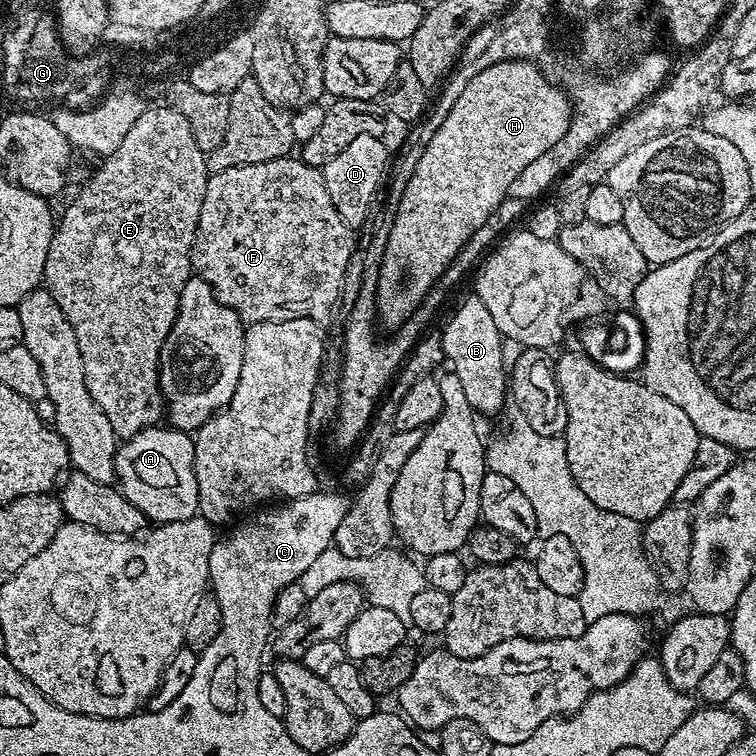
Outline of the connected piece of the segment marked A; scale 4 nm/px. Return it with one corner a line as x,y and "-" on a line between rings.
153,426
151,428
143,428
138,434
127,437
116,450
116,477
118,479
118,487
120,491
124,493
124,497
134,506
138,506
138,510
142,510
144,516
149,521
156,520
152,522
155,522
157,525
178,522
179,520
190,520
199,513
200,490
198,488
198,478
196,477
196,445
193,437
187,432
180,431
179,428
173,428
171,426

